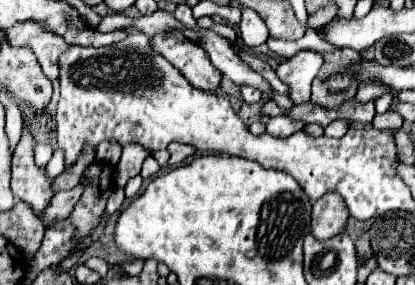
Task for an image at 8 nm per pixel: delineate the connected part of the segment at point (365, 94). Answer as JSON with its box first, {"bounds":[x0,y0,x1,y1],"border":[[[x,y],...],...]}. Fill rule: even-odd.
{"bounds":[355,83,396,103],"border":[[[367,83],[367,85],[359,85],[355,99],[365,103],[365,101],[369,101],[369,99],[377,99],[381,93],[391,93],[394,95],[396,91],[387,89],[387,87],[383,87],[383,85],[379,85],[379,83]]]}

